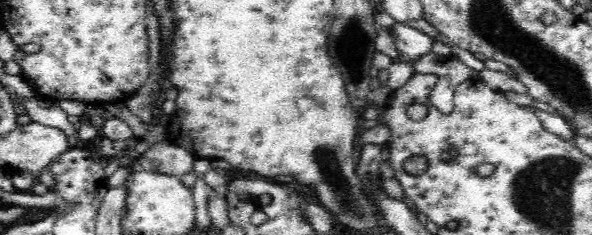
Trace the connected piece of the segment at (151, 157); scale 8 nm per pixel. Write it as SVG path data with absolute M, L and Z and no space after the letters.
M167 139L149 147L139 159L146 172L170 174L179 178L195 170L194 160L195 157L188 150L180 148L178 144L171 144Z

